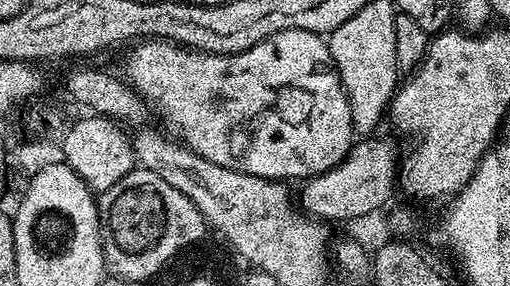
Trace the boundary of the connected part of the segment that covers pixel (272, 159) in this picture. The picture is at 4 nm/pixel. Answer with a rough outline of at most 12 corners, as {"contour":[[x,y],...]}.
{"contour":[[320,33],[219,56],[144,39],[125,80],[201,158],[292,182],[348,149]]}

